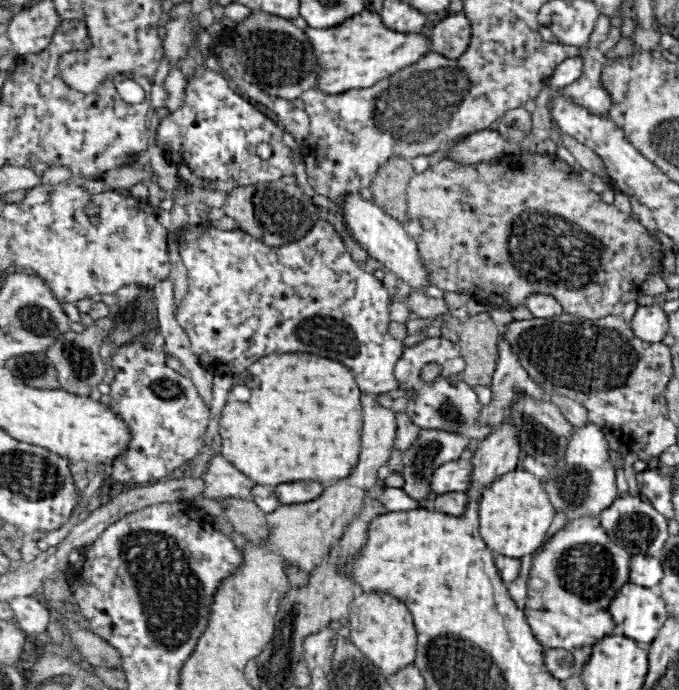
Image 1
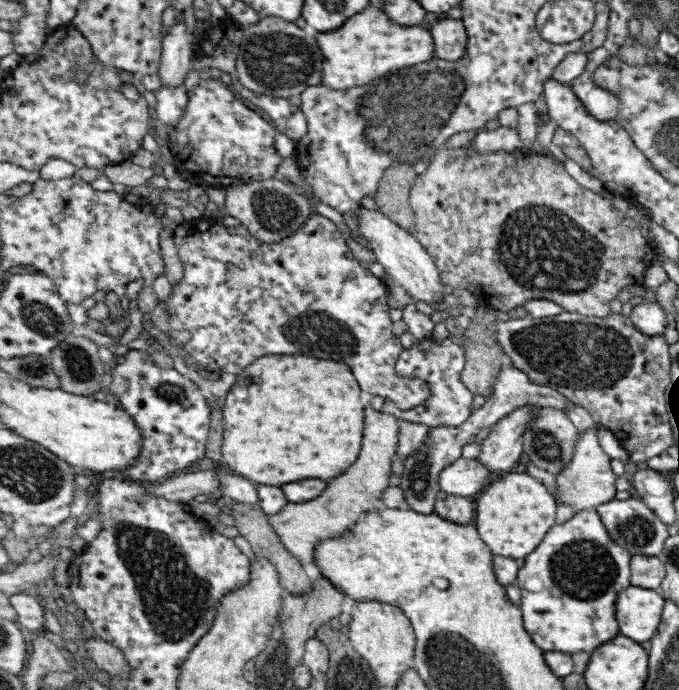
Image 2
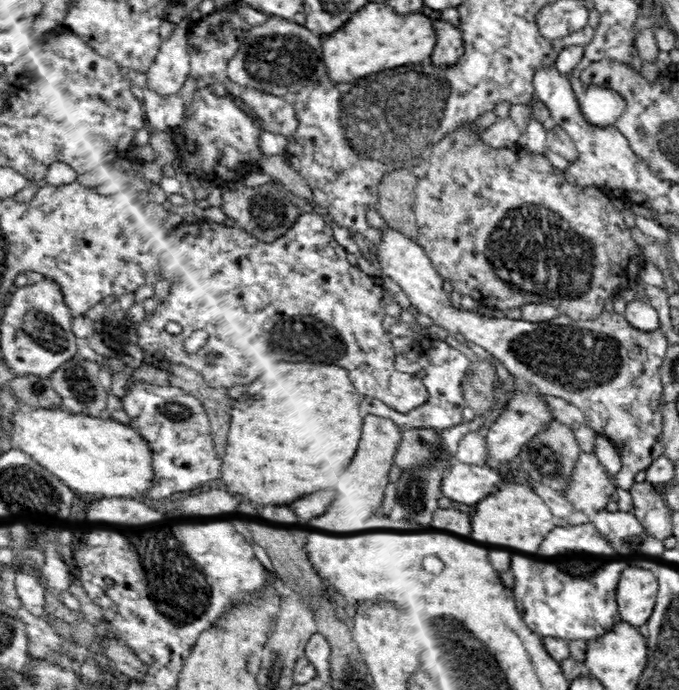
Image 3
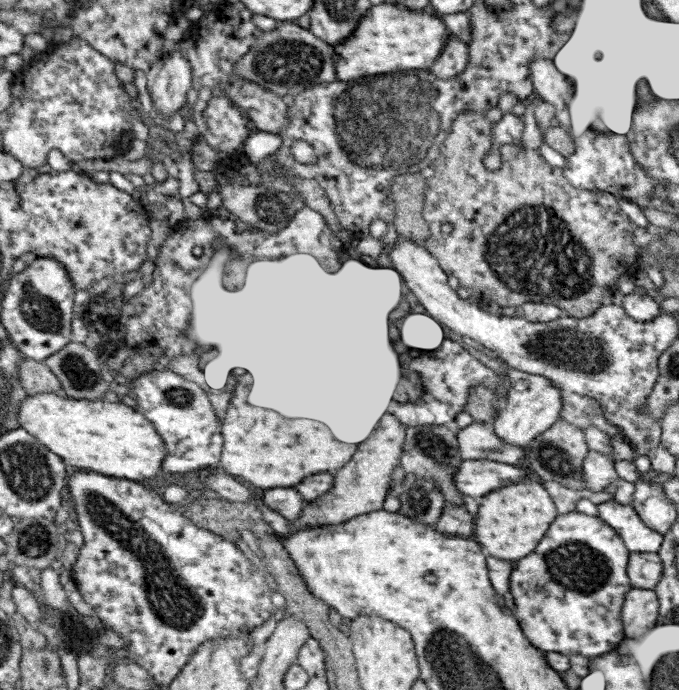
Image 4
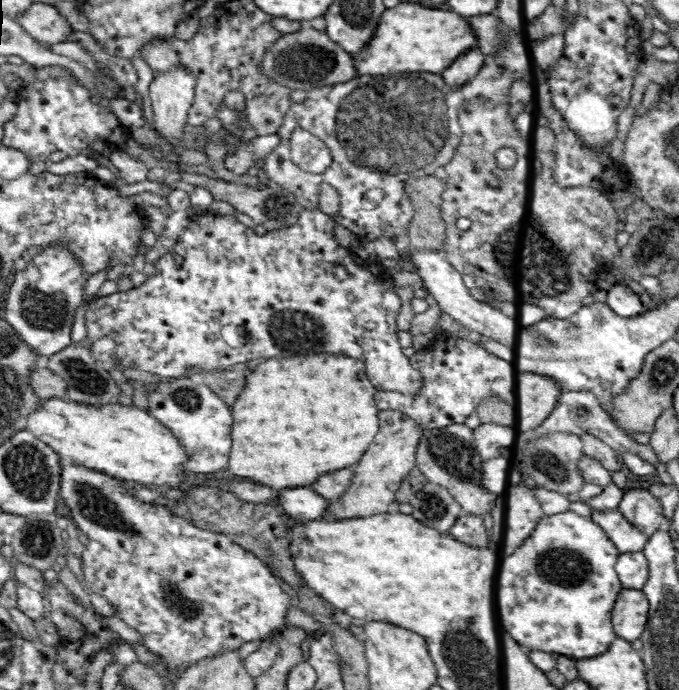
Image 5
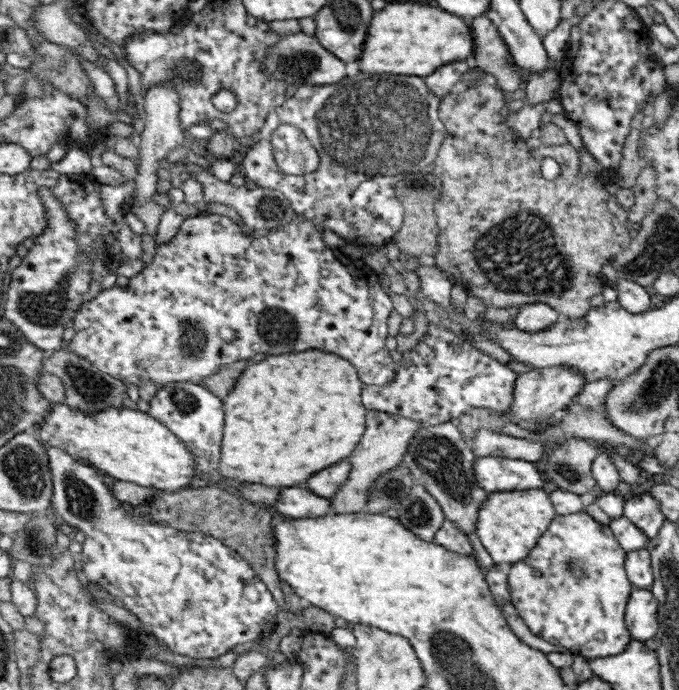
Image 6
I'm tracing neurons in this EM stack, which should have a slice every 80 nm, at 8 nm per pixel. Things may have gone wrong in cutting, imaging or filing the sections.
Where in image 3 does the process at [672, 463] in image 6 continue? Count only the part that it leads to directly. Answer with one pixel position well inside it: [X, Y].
[676, 436]

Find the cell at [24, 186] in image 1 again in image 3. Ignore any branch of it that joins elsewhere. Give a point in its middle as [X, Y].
[6, 183]

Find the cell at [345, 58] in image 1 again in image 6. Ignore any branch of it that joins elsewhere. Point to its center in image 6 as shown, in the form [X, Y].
[406, 39]

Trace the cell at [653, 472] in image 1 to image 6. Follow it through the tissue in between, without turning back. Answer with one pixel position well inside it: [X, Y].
[646, 511]

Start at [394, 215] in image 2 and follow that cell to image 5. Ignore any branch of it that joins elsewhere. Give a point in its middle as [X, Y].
[427, 232]

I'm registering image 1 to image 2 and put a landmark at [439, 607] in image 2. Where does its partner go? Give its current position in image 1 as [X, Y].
[439, 607]

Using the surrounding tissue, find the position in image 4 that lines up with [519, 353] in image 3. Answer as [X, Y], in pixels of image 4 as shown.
[523, 349]

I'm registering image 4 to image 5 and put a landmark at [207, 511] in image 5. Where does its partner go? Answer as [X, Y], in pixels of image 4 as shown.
[200, 511]

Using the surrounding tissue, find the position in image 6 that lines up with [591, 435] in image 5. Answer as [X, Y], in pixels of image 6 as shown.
[600, 435]

